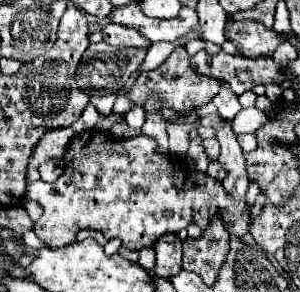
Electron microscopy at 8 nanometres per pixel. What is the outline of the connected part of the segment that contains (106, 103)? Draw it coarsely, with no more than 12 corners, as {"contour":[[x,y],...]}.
{"contour":[[117,93],[107,97],[93,95],[91,103],[99,113],[109,115]]}

